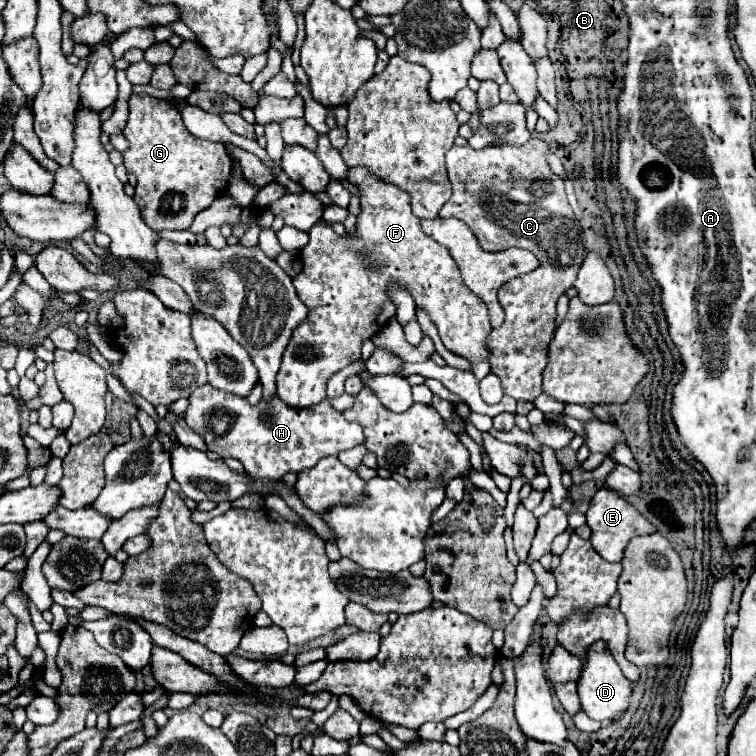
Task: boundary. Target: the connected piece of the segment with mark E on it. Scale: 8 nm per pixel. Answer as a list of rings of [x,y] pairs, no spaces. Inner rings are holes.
[[[600,489],[596,491],[592,503],[590,503],[590,509],[586,513],[586,519],[588,519],[588,525],[592,529],[592,547],[600,553],[602,559],[610,561],[610,563],[616,563],[624,557],[624,549],[628,547],[630,539],[636,537],[636,535],[652,535],[656,531],[656,527],[640,515],[638,509],[634,509],[622,495],[610,491],[610,489]]]

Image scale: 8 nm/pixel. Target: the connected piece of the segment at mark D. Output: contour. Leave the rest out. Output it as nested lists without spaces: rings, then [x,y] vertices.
[[[596,641],[584,657],[584,669],[578,679],[578,695],[584,711],[590,715],[590,719],[596,721],[620,721],[630,707],[632,683],[622,675],[604,641]]]

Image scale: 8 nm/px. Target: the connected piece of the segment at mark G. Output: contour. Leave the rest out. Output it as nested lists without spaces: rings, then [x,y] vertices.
[[[132,95],[130,101],[130,117],[124,127],[124,137],[130,143],[130,149],[124,153],[124,167],[136,175],[136,193],[134,201],[140,207],[142,219],[148,227],[154,231],[164,229],[188,229],[194,221],[194,217],[210,207],[210,203],[226,189],[226,183],[230,179],[232,171],[232,159],[224,147],[224,143],[212,143],[194,137],[180,117],[178,107],[172,103],[166,103],[164,99],[156,99],[150,95]]]

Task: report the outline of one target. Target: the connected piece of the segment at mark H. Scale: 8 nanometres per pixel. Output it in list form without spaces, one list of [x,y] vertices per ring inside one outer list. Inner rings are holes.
[[[208,383],[190,395],[186,423],[206,441],[208,451],[218,453],[222,459],[238,459],[250,475],[272,479],[284,477],[288,471],[300,473],[314,467],[322,457],[338,455],[364,443],[362,427],[346,421],[328,401],[318,407],[294,411],[274,397],[274,403],[262,399],[252,407],[246,399],[234,399],[234,395],[226,395]]]

